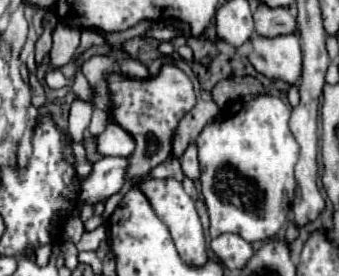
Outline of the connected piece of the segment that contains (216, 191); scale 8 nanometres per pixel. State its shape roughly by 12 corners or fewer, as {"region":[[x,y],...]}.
{"region":[[271,94],[229,102],[199,138],[211,238],[273,238],[299,144]]}

